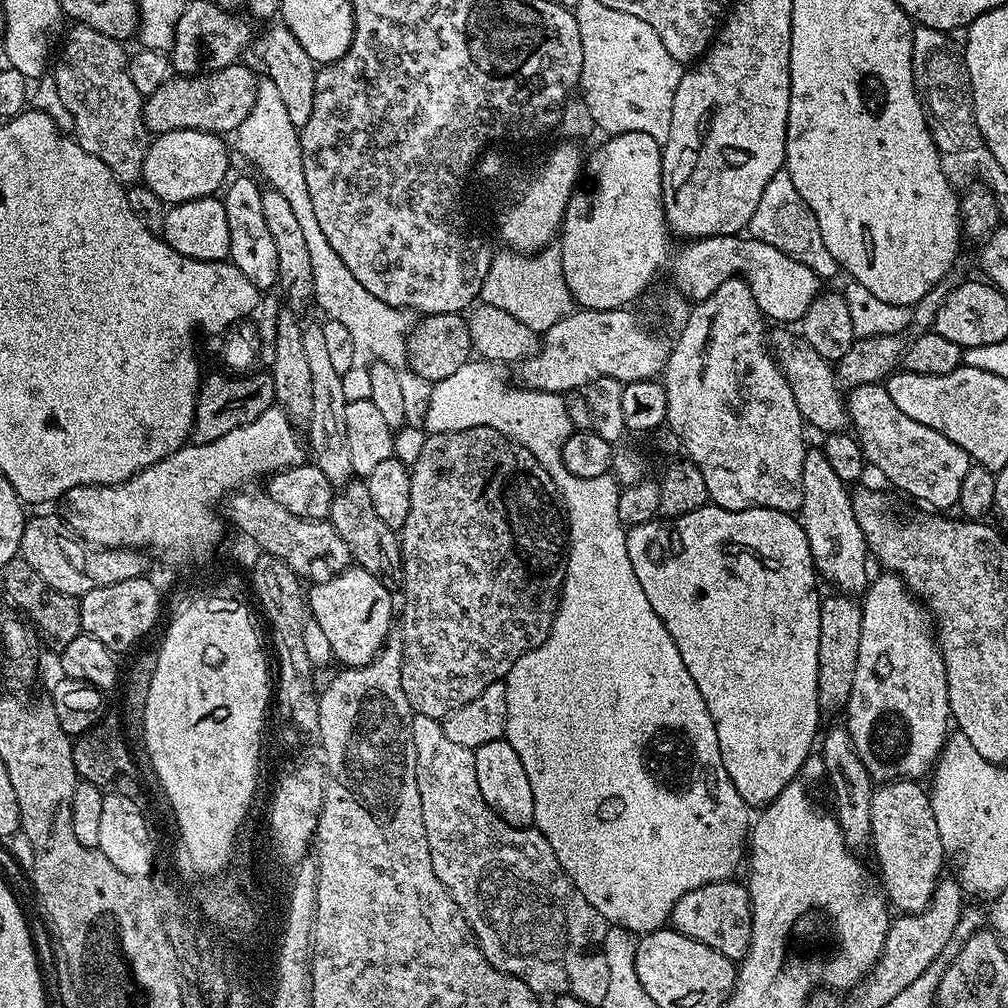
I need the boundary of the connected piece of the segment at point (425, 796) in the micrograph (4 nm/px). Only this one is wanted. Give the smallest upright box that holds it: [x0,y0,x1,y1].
[412,716,610,1006]

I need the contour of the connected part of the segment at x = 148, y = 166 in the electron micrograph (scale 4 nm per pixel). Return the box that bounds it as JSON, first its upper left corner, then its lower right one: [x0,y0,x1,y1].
[142,130,229,206]

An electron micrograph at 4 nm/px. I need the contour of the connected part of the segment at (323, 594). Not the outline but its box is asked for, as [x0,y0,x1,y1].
[306,566,393,668]

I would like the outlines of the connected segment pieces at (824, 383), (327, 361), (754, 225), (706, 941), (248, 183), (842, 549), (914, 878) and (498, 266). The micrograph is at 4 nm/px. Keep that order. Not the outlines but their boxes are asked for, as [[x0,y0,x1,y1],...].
[[770,327,848,434],[302,323,354,486],[746,170,838,278],[670,878,752,962],[222,176,278,290],[798,447,870,594],[870,780,946,914],[479,246,574,329]]

